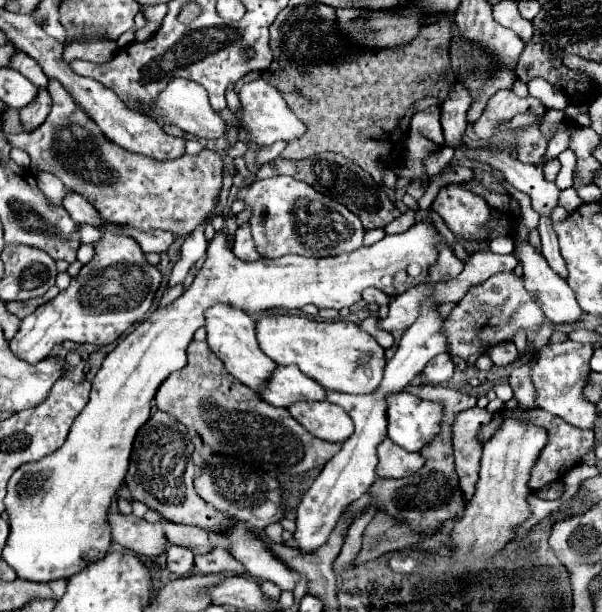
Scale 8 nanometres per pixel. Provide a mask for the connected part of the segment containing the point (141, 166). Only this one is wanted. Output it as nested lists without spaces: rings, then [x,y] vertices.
[[[50,78],[48,92],[54,106],[44,124],[26,134],[6,134],[6,138],[12,146],[30,154],[32,166],[56,174],[68,190],[88,198],[102,218],[126,224],[140,232],[160,228],[172,230],[176,236],[186,236],[214,210],[224,172],[224,156],[220,152],[204,150],[198,156],[184,154],[182,158],[168,162],[128,154],[106,140],[100,128],[82,110],[76,110],[72,96],[60,82]]]

